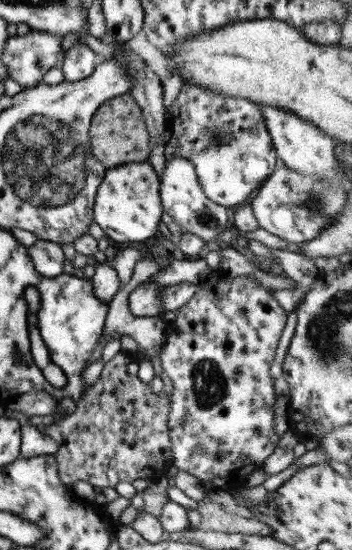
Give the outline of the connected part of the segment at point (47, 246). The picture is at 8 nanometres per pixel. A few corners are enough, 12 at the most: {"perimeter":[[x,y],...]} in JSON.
{"perimeter":[[36,239],[27,247],[34,270],[57,280],[64,255],[60,244]]}

